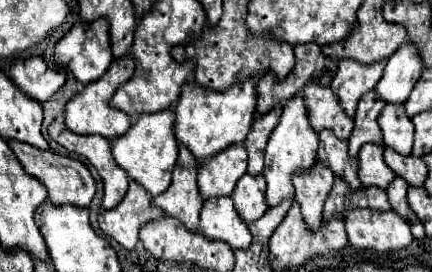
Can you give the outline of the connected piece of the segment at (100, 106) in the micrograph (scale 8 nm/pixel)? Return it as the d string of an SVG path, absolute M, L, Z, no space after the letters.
M126 54L122 60L114 60L110 70L98 82L88 84L78 96L74 96L66 104L66 118L64 118L66 128L72 130L74 134L98 134L108 140L122 136L130 128L132 120L126 114L120 114L118 110L110 108L110 100L112 100L114 92L118 90L118 86L126 84L132 78L132 74L134 74L134 58L130 54Z

